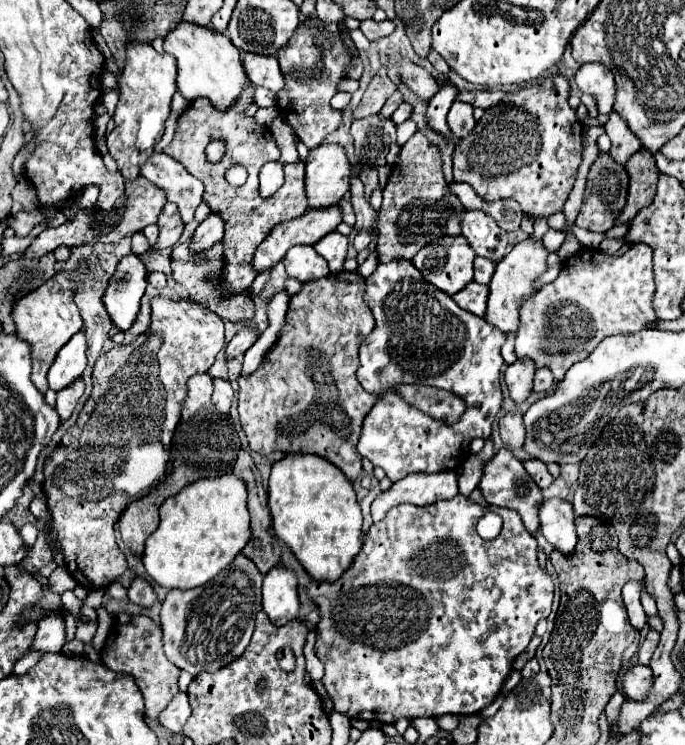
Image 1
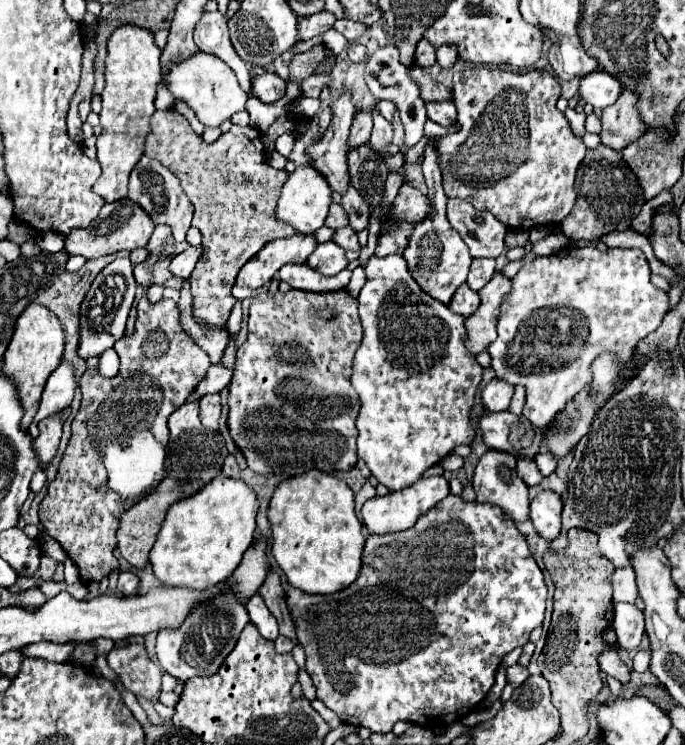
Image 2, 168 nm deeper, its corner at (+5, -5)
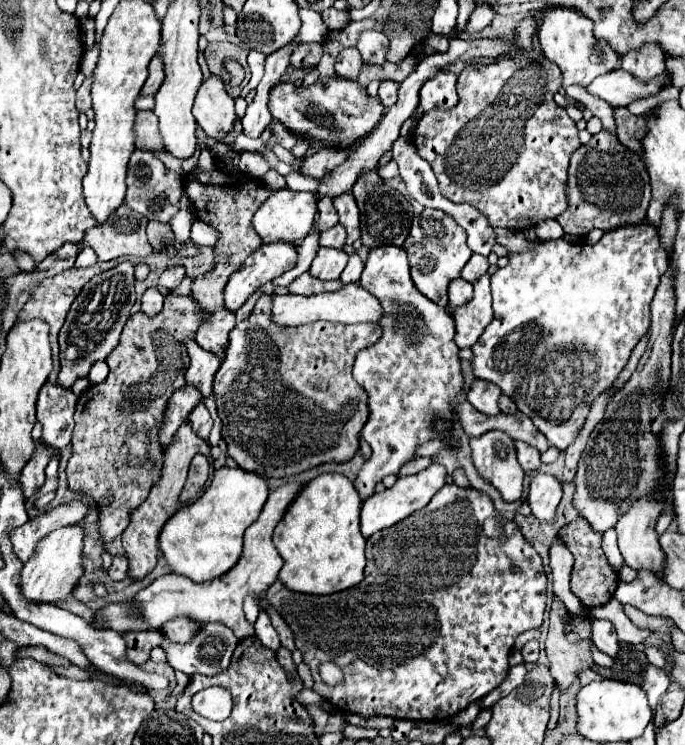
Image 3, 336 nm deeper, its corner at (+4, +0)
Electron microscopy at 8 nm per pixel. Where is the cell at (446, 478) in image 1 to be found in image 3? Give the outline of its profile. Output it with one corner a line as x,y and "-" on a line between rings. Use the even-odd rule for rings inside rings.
439,463
429,465
425,471
409,477
399,477
397,483
389,489
383,489
381,493
373,493
361,507
361,533
363,537
371,537
375,531
387,529
403,519
407,519
411,513
423,509
431,497
445,485
445,467

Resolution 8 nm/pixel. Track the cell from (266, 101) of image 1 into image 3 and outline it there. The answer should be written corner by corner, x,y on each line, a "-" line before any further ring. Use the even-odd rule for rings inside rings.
209,75
201,83
193,105
193,115
207,137
221,141
229,133
231,123
237,115
233,109
233,97
229,97
225,91
223,77

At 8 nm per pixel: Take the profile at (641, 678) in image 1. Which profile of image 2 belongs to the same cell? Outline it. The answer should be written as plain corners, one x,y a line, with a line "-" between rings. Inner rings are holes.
614,646
606,648
606,650
598,656
598,664
600,664
600,670
602,670
602,672
618,678
620,682
628,682
630,670
628,670
626,664
620,660
618,648
614,648

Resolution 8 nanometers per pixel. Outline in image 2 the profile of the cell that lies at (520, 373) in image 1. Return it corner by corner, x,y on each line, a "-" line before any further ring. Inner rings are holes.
490,380
482,390
482,404
486,412
502,412
508,408
514,394
514,386
504,380

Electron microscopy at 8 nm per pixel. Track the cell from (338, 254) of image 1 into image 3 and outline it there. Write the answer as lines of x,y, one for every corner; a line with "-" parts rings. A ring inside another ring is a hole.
321,247
317,251
317,257
311,263
309,273
313,273
313,277
317,279
339,279
347,261
349,261
349,255
343,249

